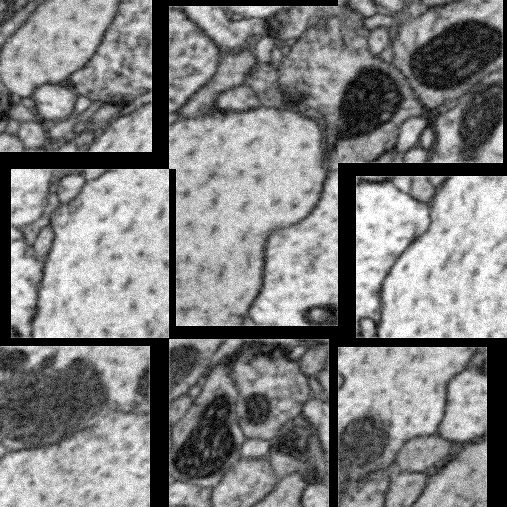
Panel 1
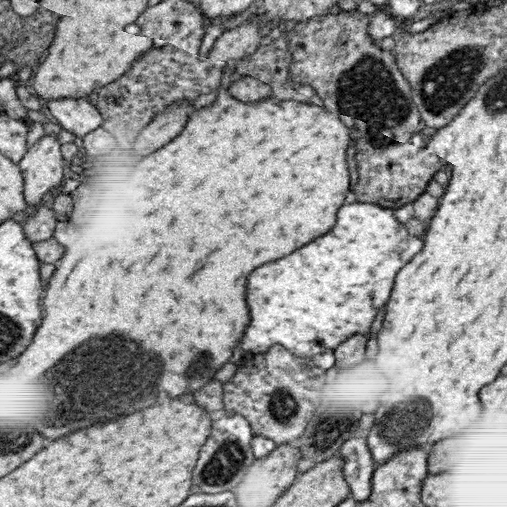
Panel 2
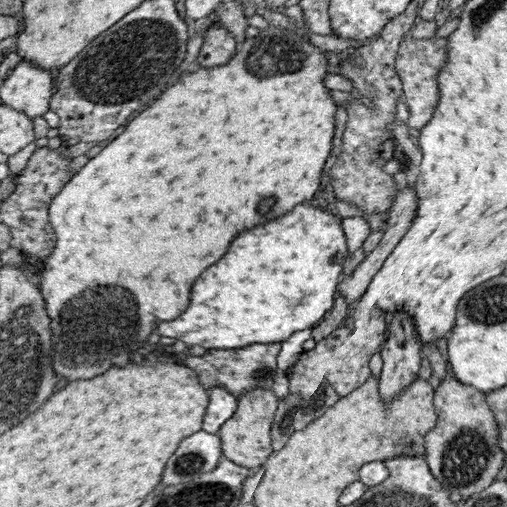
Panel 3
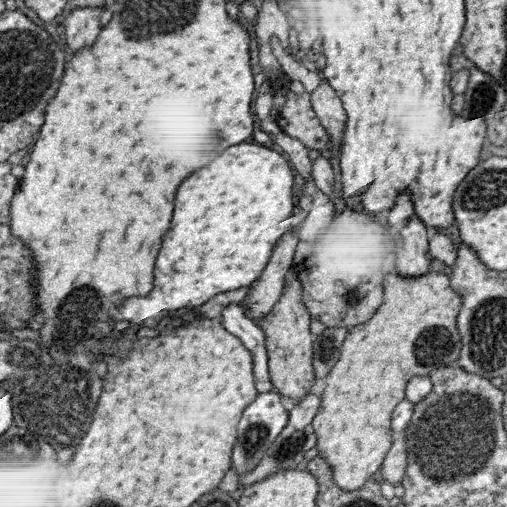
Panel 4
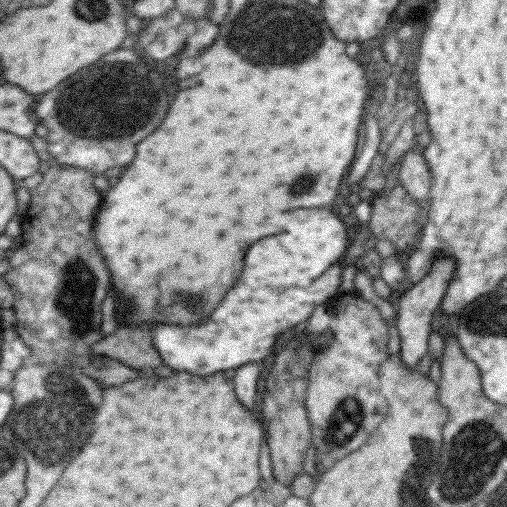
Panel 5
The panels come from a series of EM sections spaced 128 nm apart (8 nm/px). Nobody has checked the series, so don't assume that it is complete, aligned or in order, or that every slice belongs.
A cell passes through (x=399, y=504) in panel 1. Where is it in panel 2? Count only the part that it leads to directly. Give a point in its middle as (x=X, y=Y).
(x=442, y=492)

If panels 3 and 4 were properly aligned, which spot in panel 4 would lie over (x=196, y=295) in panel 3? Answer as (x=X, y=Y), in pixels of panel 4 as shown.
(x=166, y=263)

